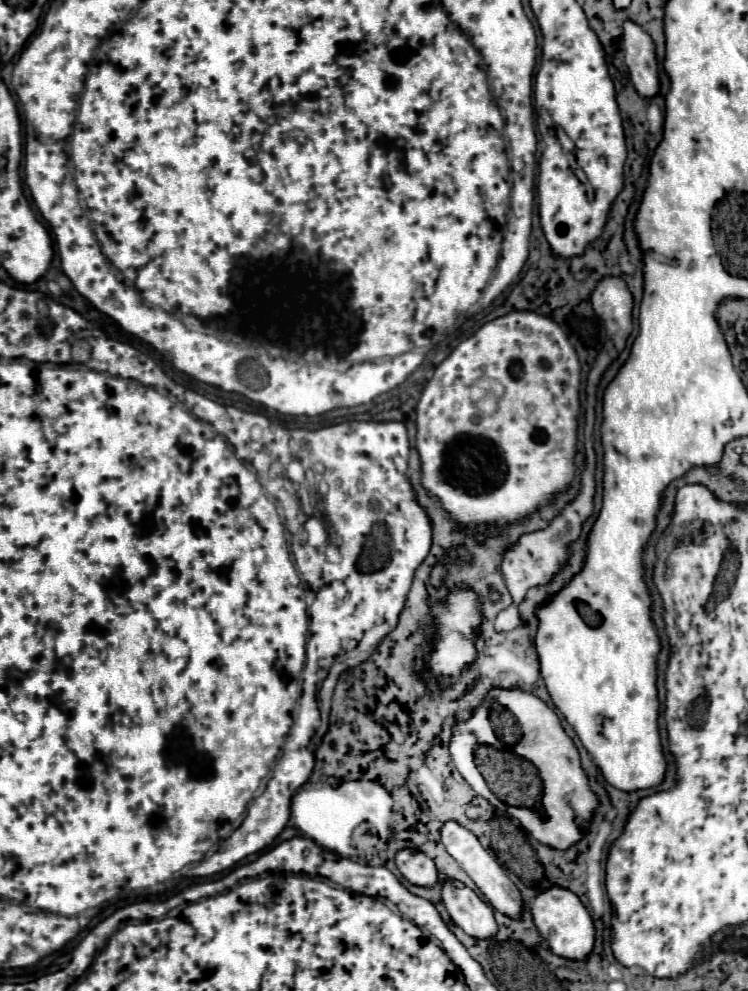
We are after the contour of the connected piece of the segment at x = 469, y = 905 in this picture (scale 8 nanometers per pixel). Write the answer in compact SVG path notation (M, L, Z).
M444 883L442 903L448 909L452 921L462 927L464 933L482 941L492 941L496 937L498 923L494 919L494 909L464 883Z

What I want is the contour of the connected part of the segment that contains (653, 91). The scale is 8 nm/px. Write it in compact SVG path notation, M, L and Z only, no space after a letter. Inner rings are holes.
M632 21L624 23L624 49L626 65L630 69L630 79L636 91L650 99L660 93L658 59L652 37Z

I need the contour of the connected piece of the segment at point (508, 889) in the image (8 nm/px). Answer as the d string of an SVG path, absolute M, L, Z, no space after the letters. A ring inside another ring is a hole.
M448 821L442 827L442 845L460 863L460 867L472 877L472 881L476 883L476 887L486 895L486 899L490 901L490 905L496 911L500 911L502 915L506 915L510 919L516 919L516 921L522 917L524 901L522 901L522 895L520 895L518 887L510 881L510 877L500 867L500 863L480 845L480 841L470 831L466 831L462 825L458 825L454 821Z

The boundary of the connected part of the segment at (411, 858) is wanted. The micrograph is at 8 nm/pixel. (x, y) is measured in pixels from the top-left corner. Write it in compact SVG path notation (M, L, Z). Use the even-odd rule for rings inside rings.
M404 849L396 855L396 865L400 873L418 887L434 887L438 883L438 871L430 857L414 849Z

